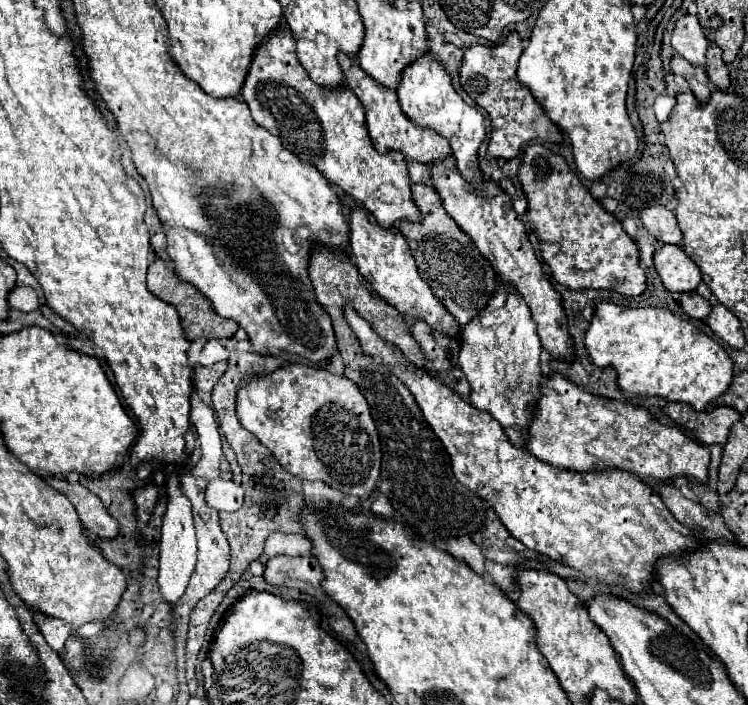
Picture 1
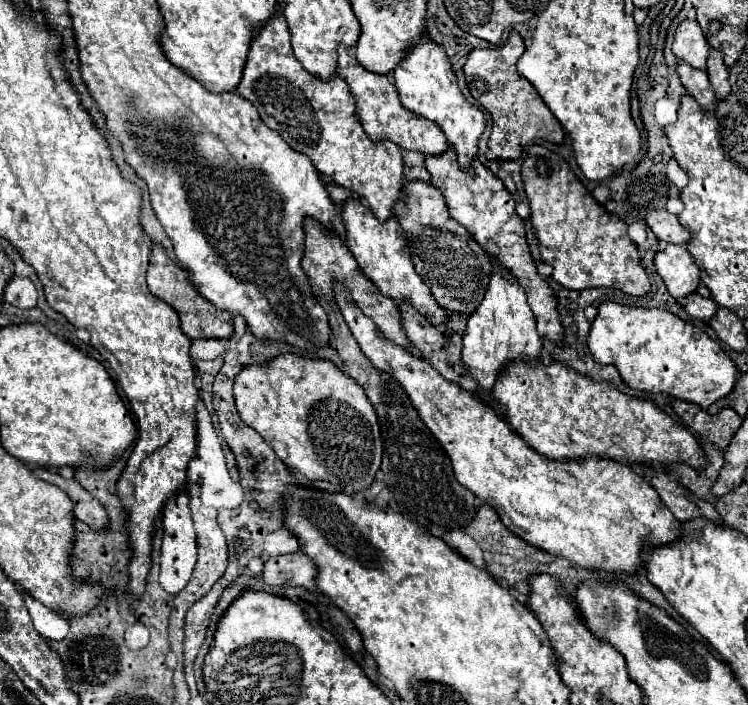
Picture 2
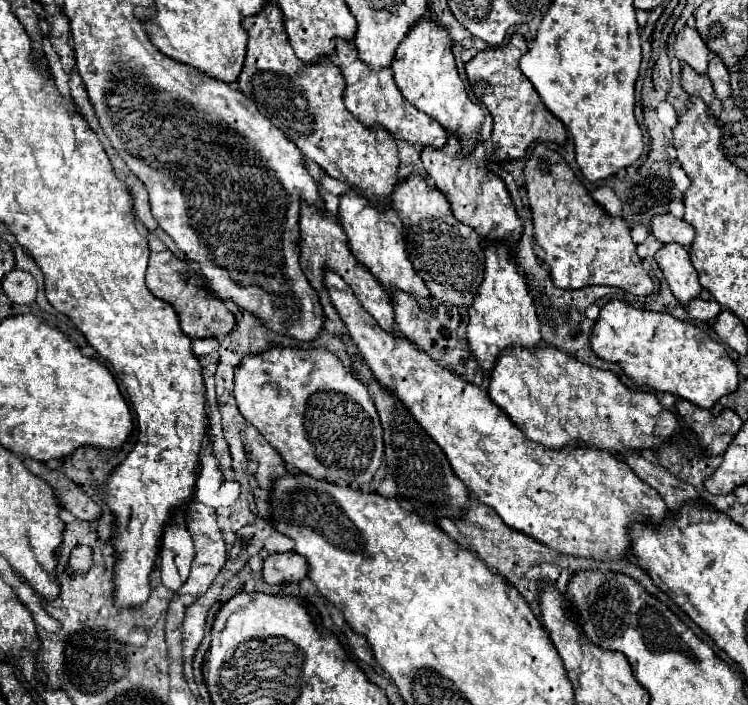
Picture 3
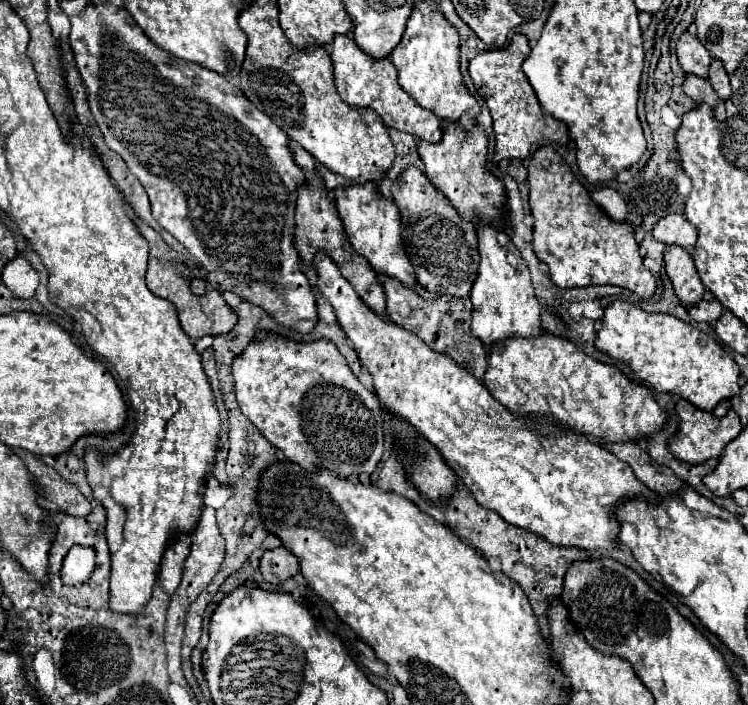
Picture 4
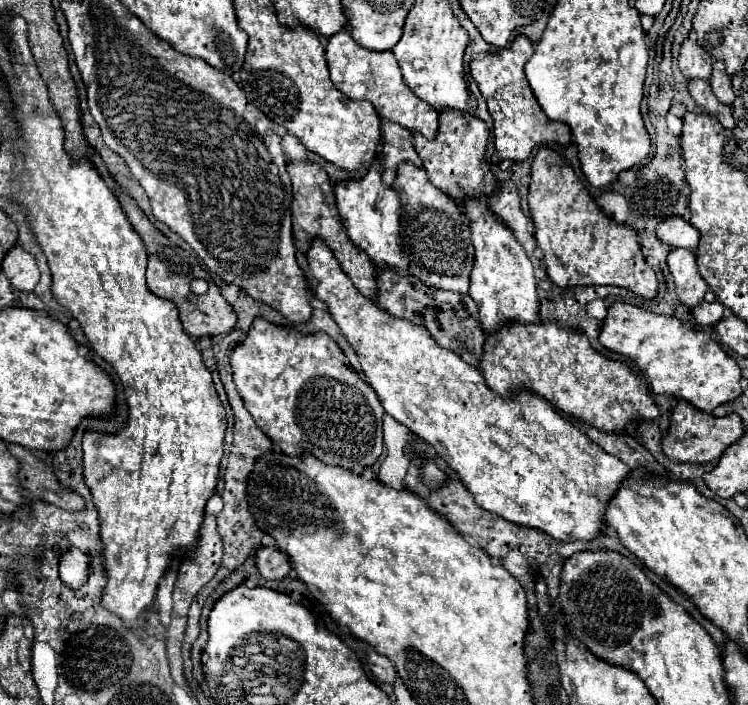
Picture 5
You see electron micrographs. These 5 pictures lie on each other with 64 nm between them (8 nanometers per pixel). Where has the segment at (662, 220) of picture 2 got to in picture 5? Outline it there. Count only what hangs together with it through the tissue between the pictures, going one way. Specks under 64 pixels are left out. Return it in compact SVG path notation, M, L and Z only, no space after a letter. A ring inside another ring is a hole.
M670 216L668 220L658 224L656 238L662 240L664 244L668 244L670 248L682 246L682 248L688 248L688 250L696 250L698 240L700 240L700 232L690 222L686 222L684 218Z

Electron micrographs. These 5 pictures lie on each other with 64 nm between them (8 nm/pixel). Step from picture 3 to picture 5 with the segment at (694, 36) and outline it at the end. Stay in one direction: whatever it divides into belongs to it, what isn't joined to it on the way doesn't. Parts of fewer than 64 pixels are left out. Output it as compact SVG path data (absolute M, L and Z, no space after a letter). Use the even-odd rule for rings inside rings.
M688 38L682 42L678 66L686 78L708 80L712 74L712 58L698 42L692 42Z

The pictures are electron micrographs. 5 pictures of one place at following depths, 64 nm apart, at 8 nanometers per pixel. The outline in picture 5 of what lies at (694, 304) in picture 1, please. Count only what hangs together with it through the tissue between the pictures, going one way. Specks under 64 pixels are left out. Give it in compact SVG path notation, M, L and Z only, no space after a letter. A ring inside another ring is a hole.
M702 302L702 304L692 308L692 316L702 326L714 326L724 316L724 306L720 302L712 302L712 304Z

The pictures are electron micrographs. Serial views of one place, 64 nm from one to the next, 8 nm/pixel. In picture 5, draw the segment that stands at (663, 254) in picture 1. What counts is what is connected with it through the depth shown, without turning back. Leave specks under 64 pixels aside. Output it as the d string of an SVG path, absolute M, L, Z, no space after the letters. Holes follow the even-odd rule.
M674 248L668 254L668 270L676 284L676 294L680 302L688 308L698 306L708 292L708 284L698 274L694 254L686 248Z

